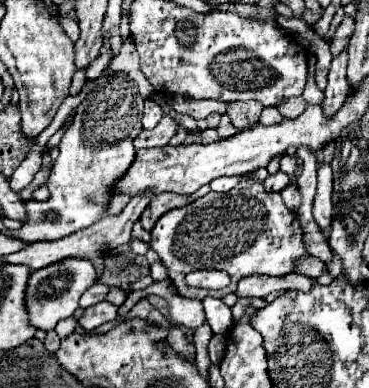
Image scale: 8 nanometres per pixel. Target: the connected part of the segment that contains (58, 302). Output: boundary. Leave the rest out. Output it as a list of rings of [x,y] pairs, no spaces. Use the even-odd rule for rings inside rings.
[[[66,260],[52,264],[50,268],[42,268],[38,272],[32,272],[26,286],[26,310],[28,320],[38,330],[54,330],[54,326],[72,316],[78,308],[80,296],[96,282],[94,266],[86,260]]]

